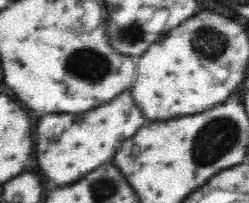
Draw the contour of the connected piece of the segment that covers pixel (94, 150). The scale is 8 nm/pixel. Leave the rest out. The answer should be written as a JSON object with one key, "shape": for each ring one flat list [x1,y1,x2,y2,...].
{"shape":[[123,91,111,103,99,109,75,115,45,115,37,121,37,161,41,173,55,185,79,181,99,165,107,163,121,143,145,125,145,117,129,91]]}

